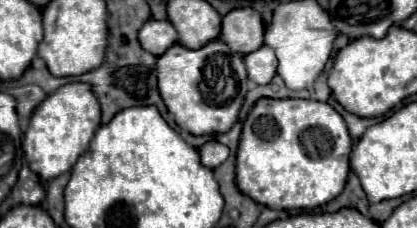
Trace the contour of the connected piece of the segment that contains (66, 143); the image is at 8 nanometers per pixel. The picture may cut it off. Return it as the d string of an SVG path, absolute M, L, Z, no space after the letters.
M71 82L61 86L37 106L23 136L23 152L27 156L29 168L43 180L69 172L79 156L89 150L89 142L93 140L99 124L101 108L95 94L91 92L91 86L83 82Z

